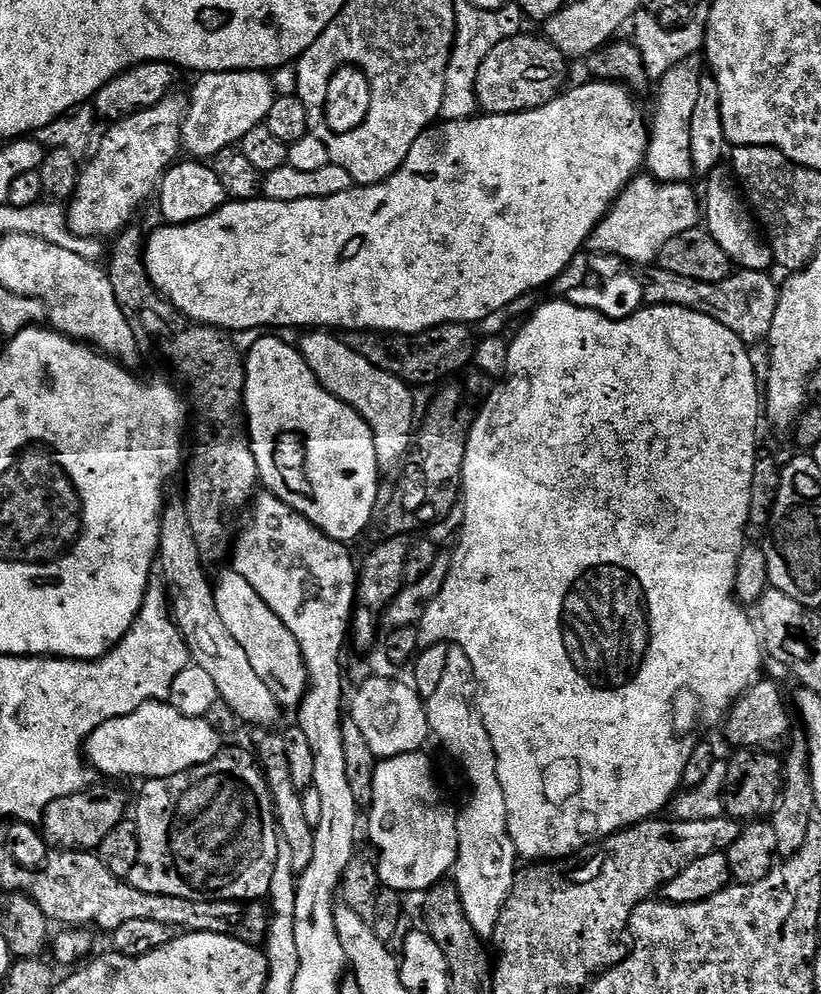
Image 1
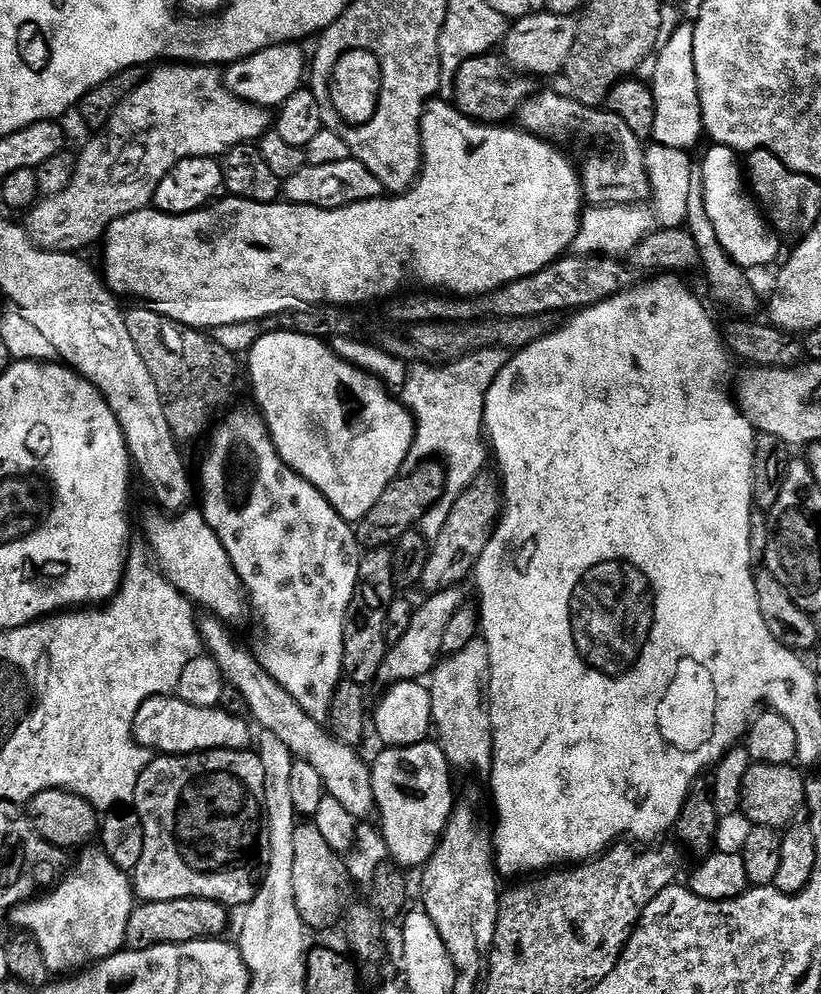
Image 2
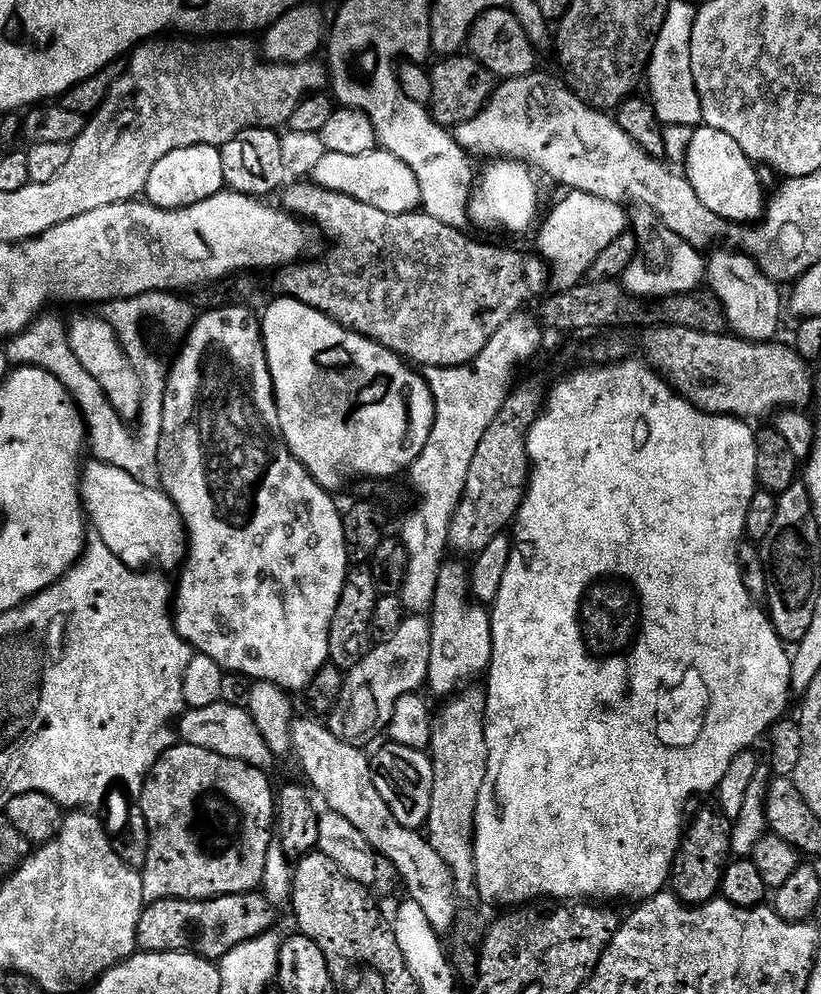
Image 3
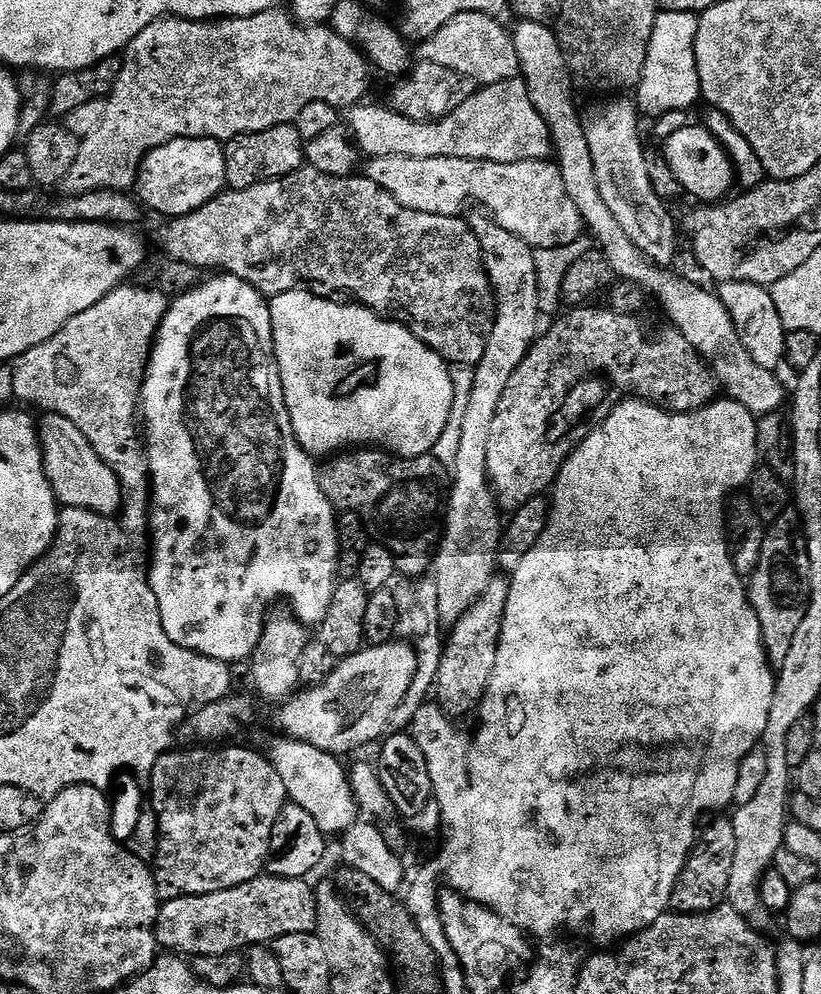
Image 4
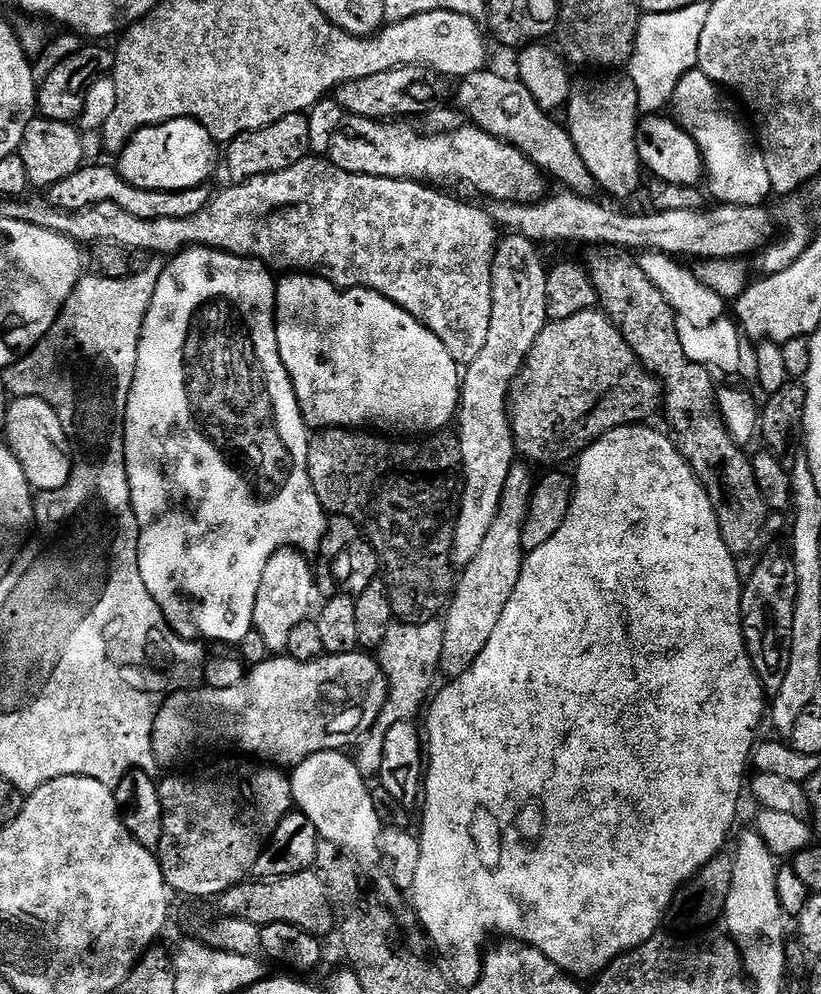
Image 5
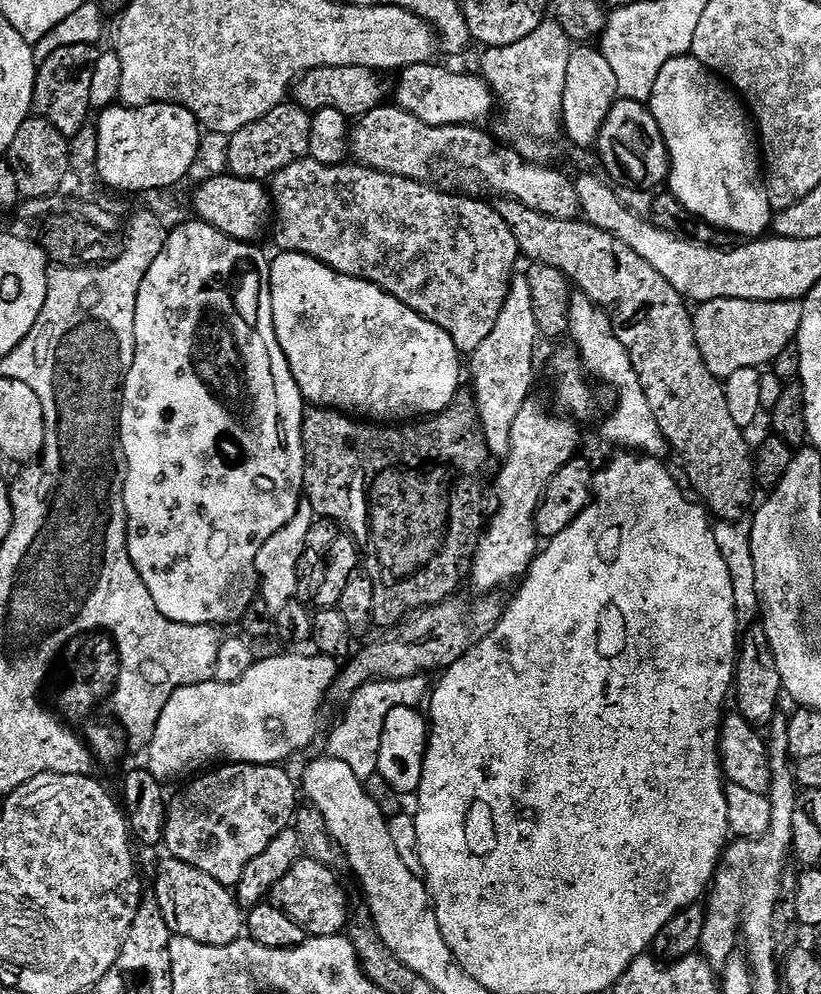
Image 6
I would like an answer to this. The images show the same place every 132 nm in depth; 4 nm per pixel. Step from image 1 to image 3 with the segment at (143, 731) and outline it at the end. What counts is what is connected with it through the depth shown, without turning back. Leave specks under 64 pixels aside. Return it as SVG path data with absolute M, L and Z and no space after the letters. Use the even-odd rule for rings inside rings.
M221 700L213 706L185 711L178 722L178 734L183 743L208 749L220 757L241 761L256 769L269 771L273 762L276 762L275 754L271 752L269 744L264 740L262 732L258 730L247 709L241 705L238 707L228 704L226 700Z

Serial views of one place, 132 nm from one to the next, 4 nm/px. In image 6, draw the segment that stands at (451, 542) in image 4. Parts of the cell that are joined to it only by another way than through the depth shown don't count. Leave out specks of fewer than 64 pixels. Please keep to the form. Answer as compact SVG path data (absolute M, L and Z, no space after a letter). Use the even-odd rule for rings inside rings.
M513 275L508 286L508 297L502 306L502 314L498 314L498 322L494 322L494 330L490 330L486 342L482 342L482 346L478 346L478 350L470 356L472 388L476 391L476 419L480 421L484 443L488 445L489 453L493 457L507 456L510 430L514 430L514 418L518 418L518 410L522 410L522 406L529 403L531 396L528 395L532 392L532 363L536 360L536 336L538 337L538 329L534 318L534 298L530 298L530 282L527 275Z

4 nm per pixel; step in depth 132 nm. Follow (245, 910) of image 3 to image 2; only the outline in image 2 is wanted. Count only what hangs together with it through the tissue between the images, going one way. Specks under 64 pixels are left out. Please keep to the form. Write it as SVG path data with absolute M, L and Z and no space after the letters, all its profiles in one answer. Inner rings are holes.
M167 900L140 902L133 907L130 922L126 922L125 945L141 952L159 944L185 944L191 940L211 940L225 935L229 909L214 900Z

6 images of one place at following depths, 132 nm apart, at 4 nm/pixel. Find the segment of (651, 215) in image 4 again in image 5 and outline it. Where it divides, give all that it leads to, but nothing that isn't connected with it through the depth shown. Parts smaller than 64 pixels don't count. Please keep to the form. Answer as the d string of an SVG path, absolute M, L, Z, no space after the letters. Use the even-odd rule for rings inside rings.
M596 74L593 80L577 79L568 93L567 112L568 133L597 185L620 200L634 195L640 188L642 165L636 153L640 103L632 77L627 74Z

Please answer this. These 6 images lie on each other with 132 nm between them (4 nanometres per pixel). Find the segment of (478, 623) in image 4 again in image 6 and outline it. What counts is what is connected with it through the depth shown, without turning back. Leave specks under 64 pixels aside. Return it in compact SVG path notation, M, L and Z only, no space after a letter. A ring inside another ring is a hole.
M529 402L518 410L518 418L514 418L514 430L510 430L510 442L508 443L508 454L503 457L500 468L500 477L496 480L496 500L500 505L496 508L496 513L490 516L486 527L476 545L476 554L472 557L470 569L470 584L477 588L477 593L492 594L503 584L508 584L511 580L519 581L527 573L529 566L538 555L538 537L536 534L535 513L540 505L540 499L544 496L546 486L572 460L577 459L580 448L580 432L575 423L564 422L559 424L556 420L551 420L544 413L544 408L535 402Z

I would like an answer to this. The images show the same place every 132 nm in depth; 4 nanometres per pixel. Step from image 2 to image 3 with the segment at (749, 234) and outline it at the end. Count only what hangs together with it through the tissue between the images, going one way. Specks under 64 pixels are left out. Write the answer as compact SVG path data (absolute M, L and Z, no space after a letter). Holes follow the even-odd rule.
M707 126L695 129L686 161L686 175L702 206L730 224L751 225L766 211L766 188L760 182L757 165L745 154L742 146L738 146L730 134L722 134L722 130Z

